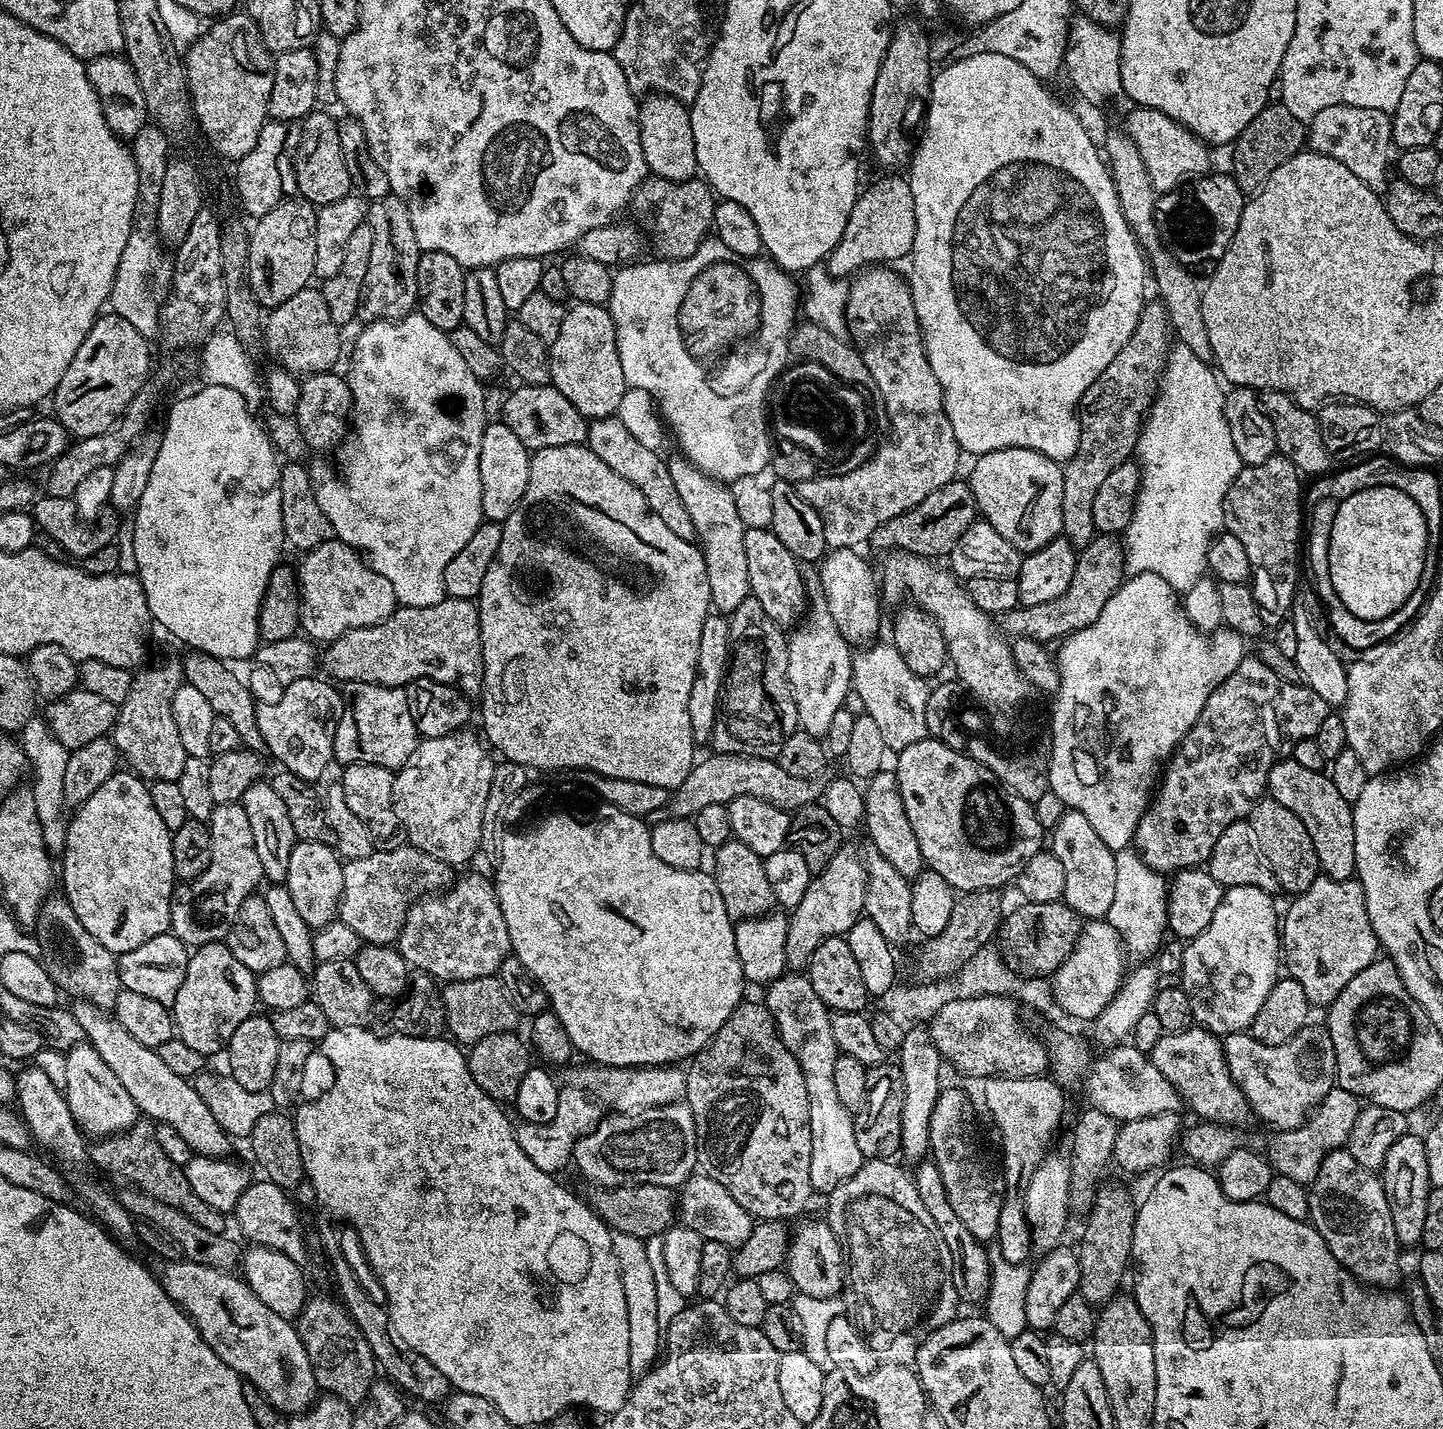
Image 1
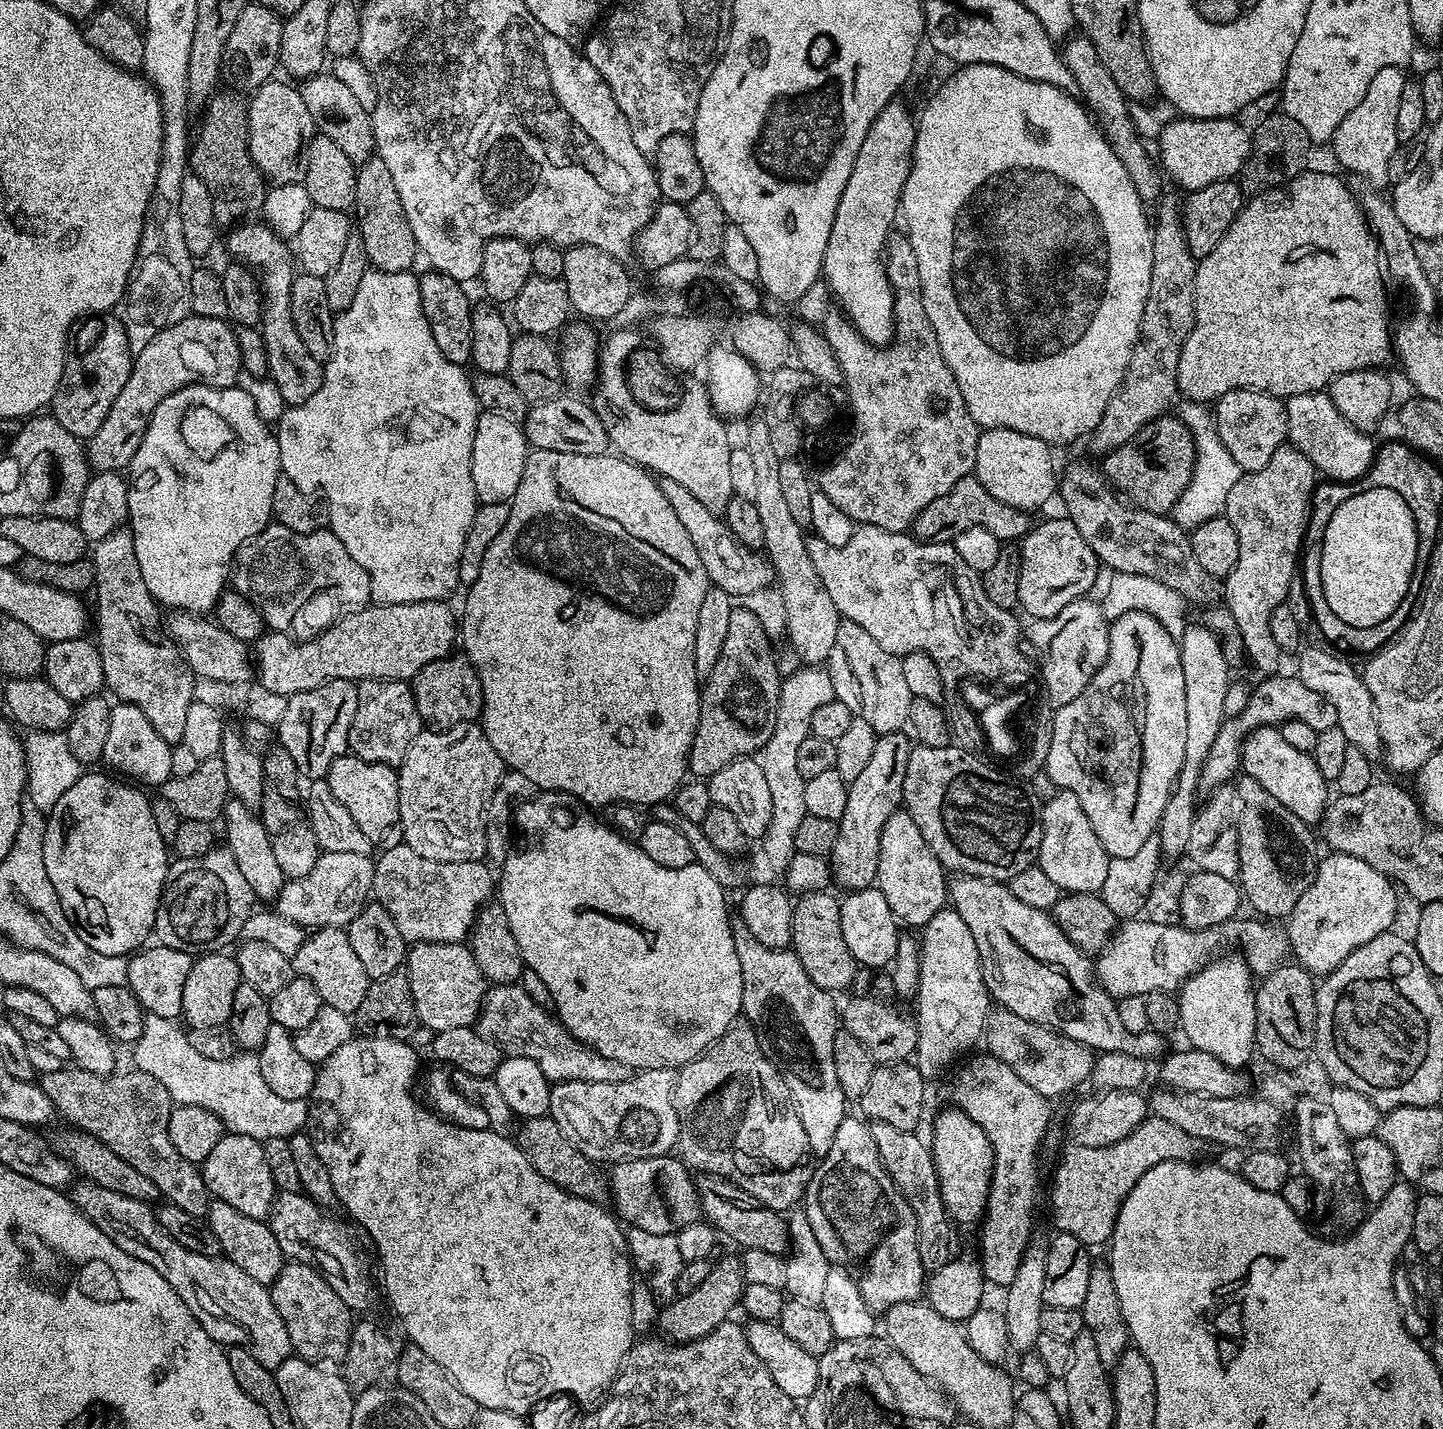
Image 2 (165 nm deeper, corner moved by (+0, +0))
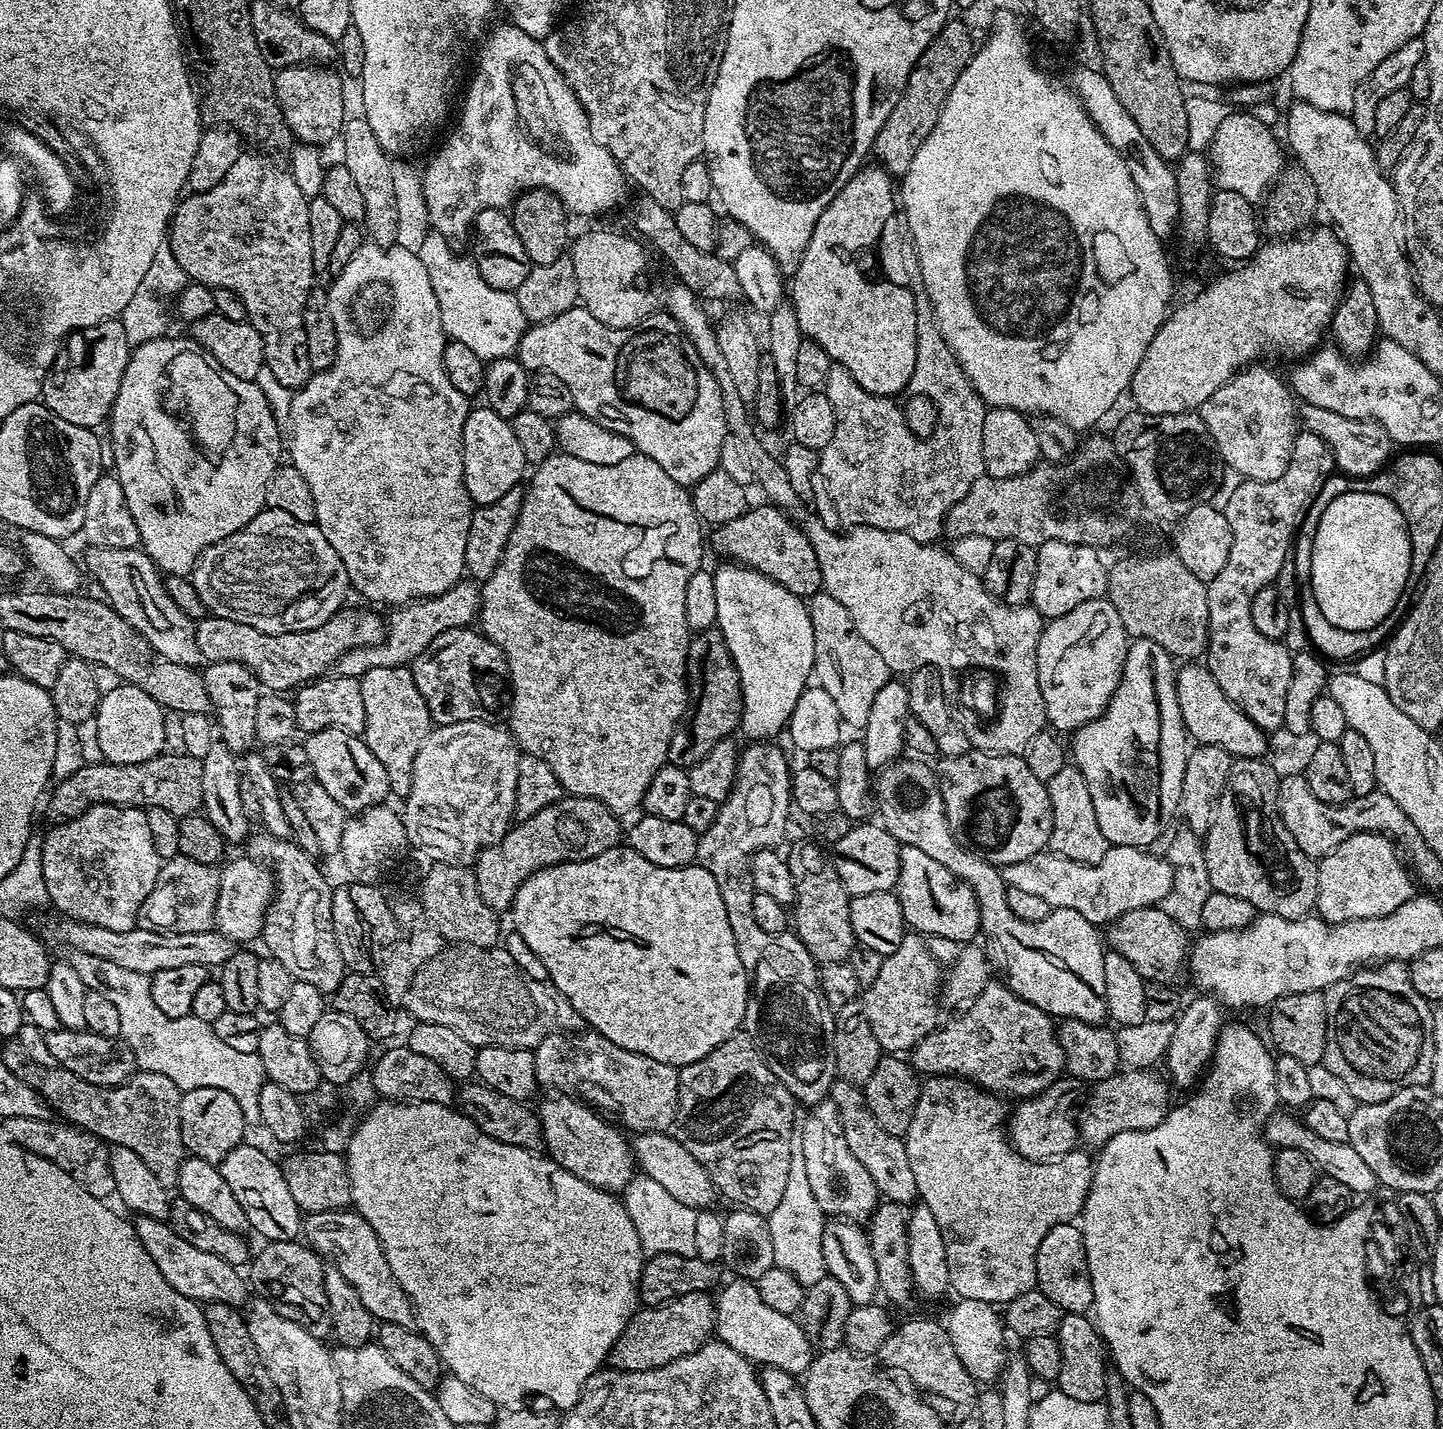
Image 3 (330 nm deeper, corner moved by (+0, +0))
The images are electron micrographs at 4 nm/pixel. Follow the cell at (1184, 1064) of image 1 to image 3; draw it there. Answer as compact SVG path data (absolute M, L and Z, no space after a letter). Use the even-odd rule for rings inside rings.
M900 758L889 764L879 773L880 778L878 780L876 778L874 782L874 800L878 805L878 812L880 808L879 819L882 821L882 827L902 846L918 846L918 850L934 858L934 862L946 866L950 874L954 874L963 880L966 886L970 886L980 907L980 932L988 939L988 946L986 945L988 963L993 969L1001 968L1004 971L1003 979L1015 996L1033 1004L1038 1010L1048 1013L1053 1018L1103 1025L1108 1014L1102 995L1104 990L1102 962L1106 948L1102 943L1101 933L1100 936L1096 933L1099 932L1097 925L1082 918L1078 910L1065 908L1054 908L1050 914L1046 914L1046 918L1042 918L1042 922L1022 922L1022 918L1014 918L1014 914L1010 914L1006 906L1006 885L1000 876L1000 868L957 840L956 835L950 830L937 773L931 772L924 765L927 763L923 759L904 759Z

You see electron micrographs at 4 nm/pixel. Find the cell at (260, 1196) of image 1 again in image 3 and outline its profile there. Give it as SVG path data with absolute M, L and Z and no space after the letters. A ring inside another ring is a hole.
M309 1212L302 1220L302 1236L313 1252L325 1261L338 1265L342 1278L346 1278L346 1282L358 1290L358 1298L362 1298L362 1306L370 1310L373 1321L416 1328L416 1311L412 1309L410 1298L402 1286L398 1286L398 1278L394 1278L394 1270L390 1270L390 1262L386 1262L386 1254L378 1242L378 1234L374 1234L374 1230L360 1217L359 1212Z

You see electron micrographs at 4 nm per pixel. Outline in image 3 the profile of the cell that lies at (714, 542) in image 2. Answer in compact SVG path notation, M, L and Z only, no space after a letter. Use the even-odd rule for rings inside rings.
M767 502L761 505L761 508L743 512L738 518L717 523L712 536L710 532L711 547L713 544L717 554L728 556L724 558L729 561L766 574L774 582L786 586L790 594L801 598L815 596L824 587L822 570L818 566L818 554L814 554L814 546L810 546L803 527L789 520L779 508Z

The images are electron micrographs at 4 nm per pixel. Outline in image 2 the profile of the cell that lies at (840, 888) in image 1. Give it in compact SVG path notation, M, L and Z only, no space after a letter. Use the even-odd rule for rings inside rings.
M903 731L877 735L874 754L862 774L848 785L846 811L838 822L838 838L830 853L830 876L844 890L869 887L876 879L882 826L904 803L906 762L910 762L914 744Z

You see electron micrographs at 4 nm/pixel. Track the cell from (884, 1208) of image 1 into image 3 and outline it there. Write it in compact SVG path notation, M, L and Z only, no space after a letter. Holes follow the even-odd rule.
M825 1098L809 1107L807 1112L804 1125L798 1128L798 1142L806 1158L806 1178L810 1178L814 1202L818 1202L825 1217L849 1222L867 1221L878 1205L876 1183L874 1178L870 1178L866 1166L862 1166L862 1162L850 1154L850 1146L846 1146L846 1134L842 1134L834 1102L831 1098Z

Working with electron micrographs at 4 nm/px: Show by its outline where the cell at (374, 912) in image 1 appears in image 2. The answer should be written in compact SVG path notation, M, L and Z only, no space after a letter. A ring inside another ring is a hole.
M321 851L314 870L299 880L288 880L274 901L274 911L283 920L301 924L305 930L344 928L369 903L375 863L371 855Z

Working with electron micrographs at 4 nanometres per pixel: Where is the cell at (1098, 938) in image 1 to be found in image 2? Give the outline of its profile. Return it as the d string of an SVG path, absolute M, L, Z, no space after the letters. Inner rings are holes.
M1128 918L1123 921L1117 927L1116 933L1112 936L1112 939L1108 941L1108 945L1105 946L1101 952L1095 957L1094 960L1094 975L1096 977L1097 984L1100 984L1105 990L1106 994L1110 994L1113 998L1119 998L1121 996L1148 996L1152 992L1171 992L1175 993L1177 989L1179 989L1184 983L1188 981L1189 976L1193 976L1199 968L1204 967L1205 964L1208 963L1209 960L1213 959L1214 954L1219 953L1227 940L1233 940L1234 943L1240 944L1239 951L1242 953L1242 959L1247 962L1248 969L1253 972L1257 977L1263 978L1271 974L1273 970L1279 968L1281 964L1285 963L1286 957L1289 955L1290 949L1288 946L1288 942L1283 931L1280 932L1276 928L1271 928L1271 923L1265 922L1260 918L1252 918L1256 920L1240 920L1241 918L1233 918L1228 921L1227 924L1219 924L1218 926L1214 926L1213 928L1207 928L1206 930L1202 930L1201 932L1192 932L1189 928L1185 928L1176 922L1169 922L1166 924L1159 924L1158 922L1150 921L1147 918Z

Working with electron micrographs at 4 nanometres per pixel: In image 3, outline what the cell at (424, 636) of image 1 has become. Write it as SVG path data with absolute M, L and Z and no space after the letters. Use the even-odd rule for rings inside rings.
M351 606L341 608L328 620L322 620L315 626L305 627L302 632L266 634L262 630L254 630L254 626L211 614L195 621L195 625L196 645L205 661L238 662L249 668L265 689L276 694L288 694L311 681L319 680L342 654L355 648L380 644L386 631L383 615L359 612Z

